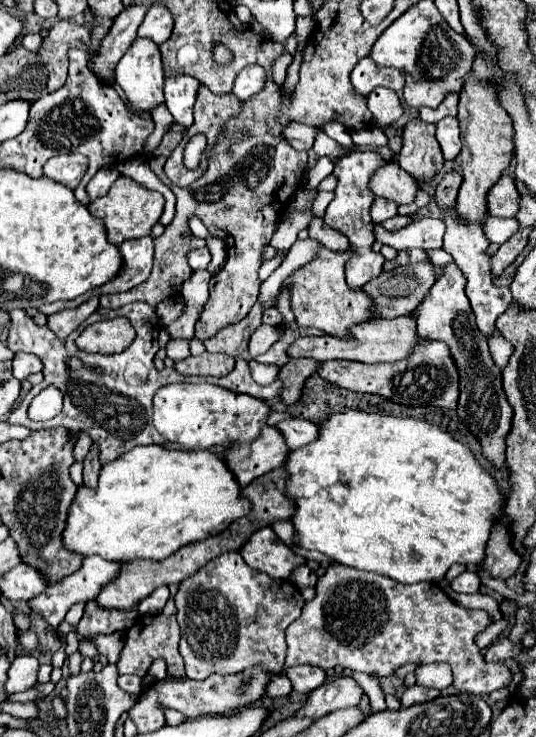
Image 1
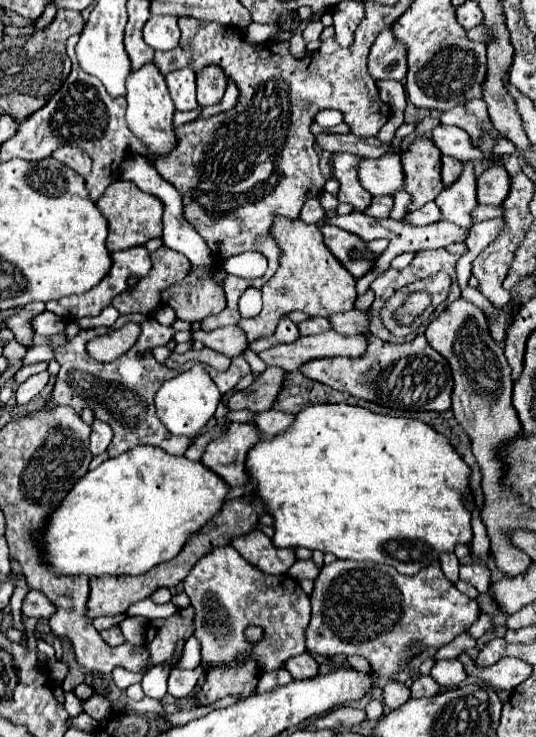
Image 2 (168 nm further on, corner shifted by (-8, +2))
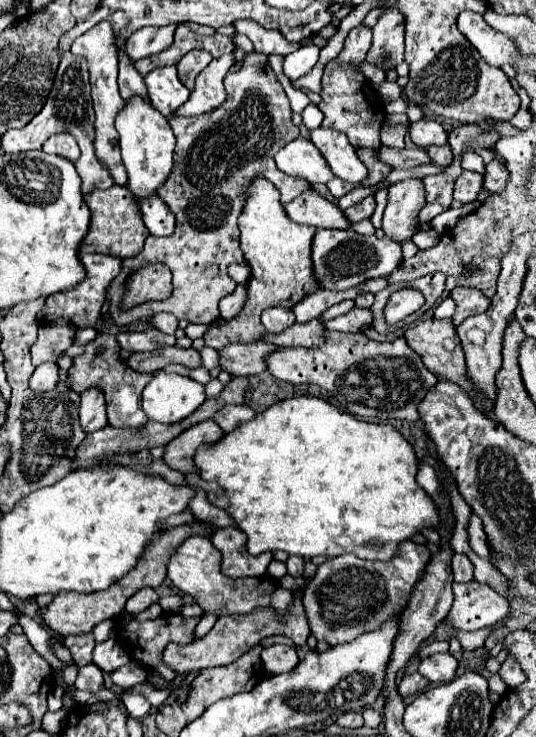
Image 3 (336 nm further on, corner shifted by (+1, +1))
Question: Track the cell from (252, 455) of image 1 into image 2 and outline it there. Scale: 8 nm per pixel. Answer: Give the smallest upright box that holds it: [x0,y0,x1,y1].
[201,422,259,486]

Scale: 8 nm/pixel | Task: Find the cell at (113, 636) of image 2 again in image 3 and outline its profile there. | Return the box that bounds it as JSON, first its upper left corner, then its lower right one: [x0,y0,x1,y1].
[92,637,130,673]

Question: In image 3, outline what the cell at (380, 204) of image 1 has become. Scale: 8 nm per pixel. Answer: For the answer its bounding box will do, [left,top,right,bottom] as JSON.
[344,195,376,223]

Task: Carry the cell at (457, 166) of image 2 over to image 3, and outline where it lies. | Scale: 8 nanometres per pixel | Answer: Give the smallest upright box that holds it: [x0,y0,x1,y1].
[426,145,452,169]

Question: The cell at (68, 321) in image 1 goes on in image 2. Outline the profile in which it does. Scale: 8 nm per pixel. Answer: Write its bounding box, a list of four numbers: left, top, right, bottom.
[77,306,119,326]

